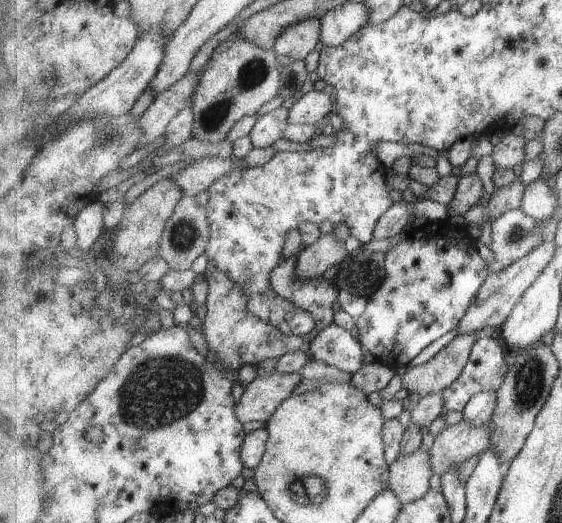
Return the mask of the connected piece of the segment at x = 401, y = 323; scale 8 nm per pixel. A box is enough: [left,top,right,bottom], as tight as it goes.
[356,218,490,371]

